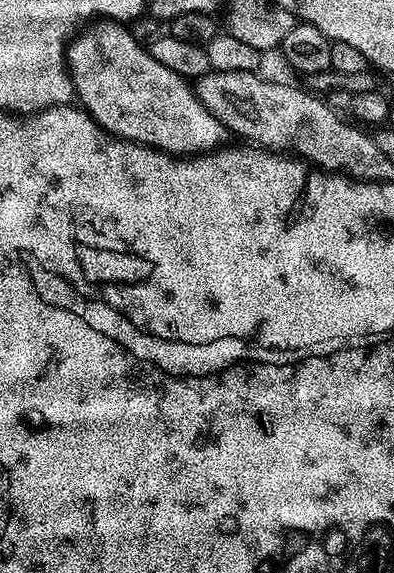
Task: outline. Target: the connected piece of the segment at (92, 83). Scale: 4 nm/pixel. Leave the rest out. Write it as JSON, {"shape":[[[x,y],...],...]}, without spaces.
{"shape":[[[97,21],[70,42],[67,62],[76,102],[101,126],[102,132],[126,139],[128,143],[140,143],[174,157],[201,157],[216,152],[219,145],[226,142],[225,126],[201,104],[190,80],[171,73],[167,65],[159,65],[159,61],[151,57],[148,46],[141,44],[129,29],[116,21]]]}

